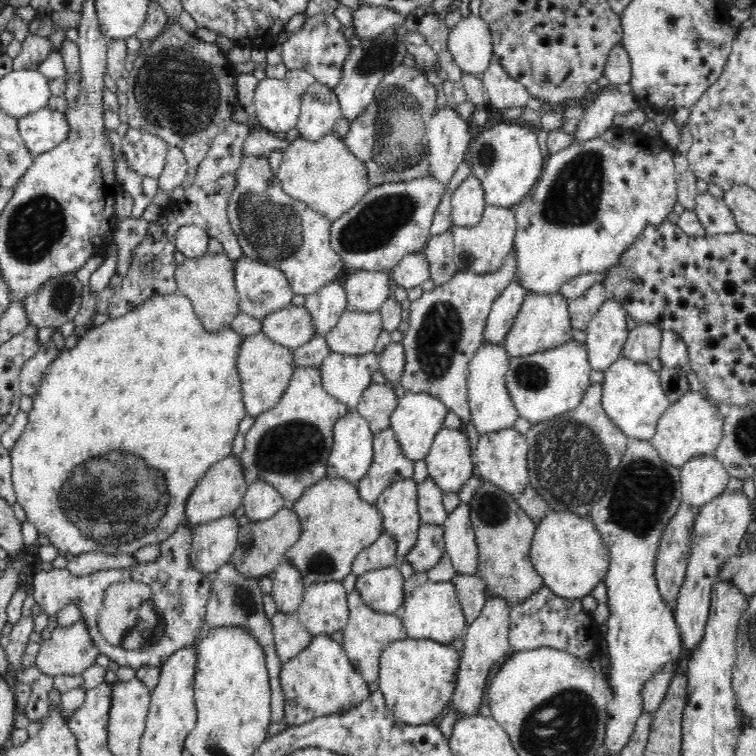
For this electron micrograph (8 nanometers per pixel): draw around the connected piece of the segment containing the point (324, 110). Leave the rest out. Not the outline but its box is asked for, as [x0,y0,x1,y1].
[297,81,340,142]

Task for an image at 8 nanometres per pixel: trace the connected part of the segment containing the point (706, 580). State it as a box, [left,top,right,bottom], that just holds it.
[673,490,753,652]

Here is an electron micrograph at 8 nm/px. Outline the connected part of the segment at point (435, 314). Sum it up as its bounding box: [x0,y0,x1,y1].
[400,250,518,431]

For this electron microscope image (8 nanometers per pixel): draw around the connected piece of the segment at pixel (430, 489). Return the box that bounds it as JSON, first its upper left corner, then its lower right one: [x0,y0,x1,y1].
[417,476,448,525]

